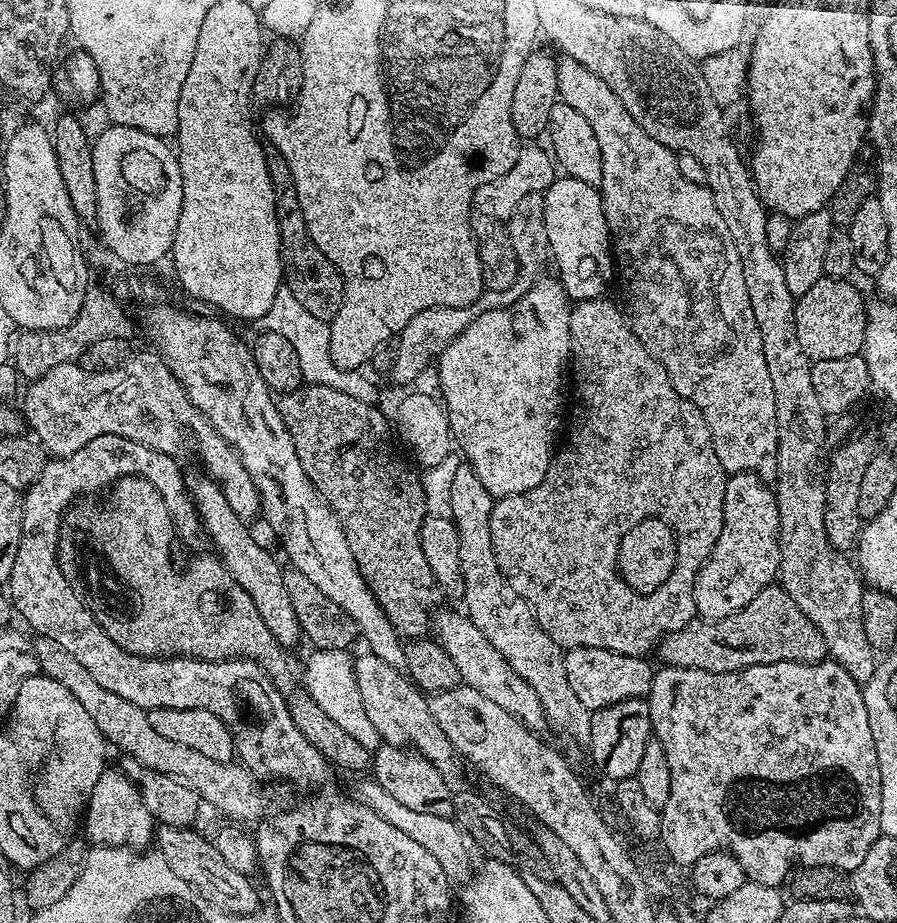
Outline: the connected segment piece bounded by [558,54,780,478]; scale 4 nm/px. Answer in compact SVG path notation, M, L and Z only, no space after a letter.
M561 55L558 60L558 90L560 91L559 99L565 104L574 106L578 114L583 114L594 126L594 134L598 134L598 148L602 158L602 178L599 182L600 197L604 203L604 213L608 229L612 235L612 251L614 253L614 264L618 269L618 280L624 283L624 296L628 299L627 311L630 313L630 323L635 328L638 338L643 344L648 345L652 355L670 374L670 382L674 382L674 390L682 394L682 398L692 400L694 406L702 410L706 422L710 426L710 434L714 442L714 450L718 454L718 462L722 462L725 472L731 474L734 472L757 472L765 478L772 478L778 472L778 449L780 447L780 434L776 424L776 398L770 370L766 364L766 354L762 344L762 334L760 333L760 324L754 314L754 306L750 302L750 290L746 286L746 274L744 273L744 258L740 247L737 246L735 238L732 237L732 229L728 226L728 220L722 214L718 202L714 198L711 188L704 184L694 182L682 174L680 162L677 153L672 152L662 142L658 142L650 136L634 120L630 110L622 104L618 94L598 78L582 62L574 58Z

